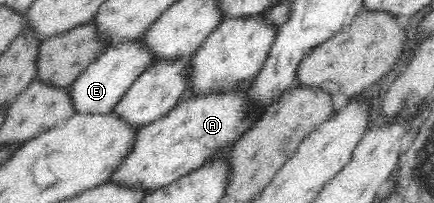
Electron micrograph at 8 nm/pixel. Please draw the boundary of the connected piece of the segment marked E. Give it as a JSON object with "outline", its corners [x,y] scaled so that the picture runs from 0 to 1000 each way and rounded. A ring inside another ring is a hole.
{"outline":[[[320,192],[244,227],[157,429],[159,507],[175,567],[256,562],[293,433],[346,330],[348,276],[329,246]]]}

